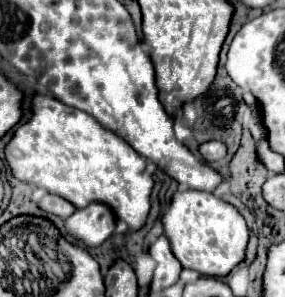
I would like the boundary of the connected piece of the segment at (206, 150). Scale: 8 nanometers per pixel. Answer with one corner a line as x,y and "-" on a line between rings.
206,142
206,144
200,144
200,154
206,162
216,162
216,160
222,160
226,156
226,146
222,142

